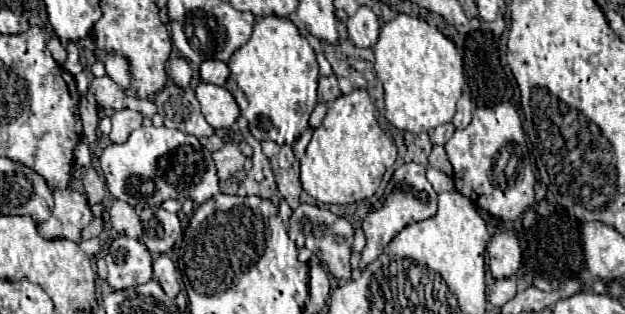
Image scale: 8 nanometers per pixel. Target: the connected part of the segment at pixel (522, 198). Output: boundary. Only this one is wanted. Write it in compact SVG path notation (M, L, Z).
M500 102L492 108L476 108L472 122L466 128L456 130L444 144L444 150L454 168L452 178L456 190L472 198L482 210L488 210L502 220L518 220L526 208L534 204L536 176L532 172L522 120L512 104Z

